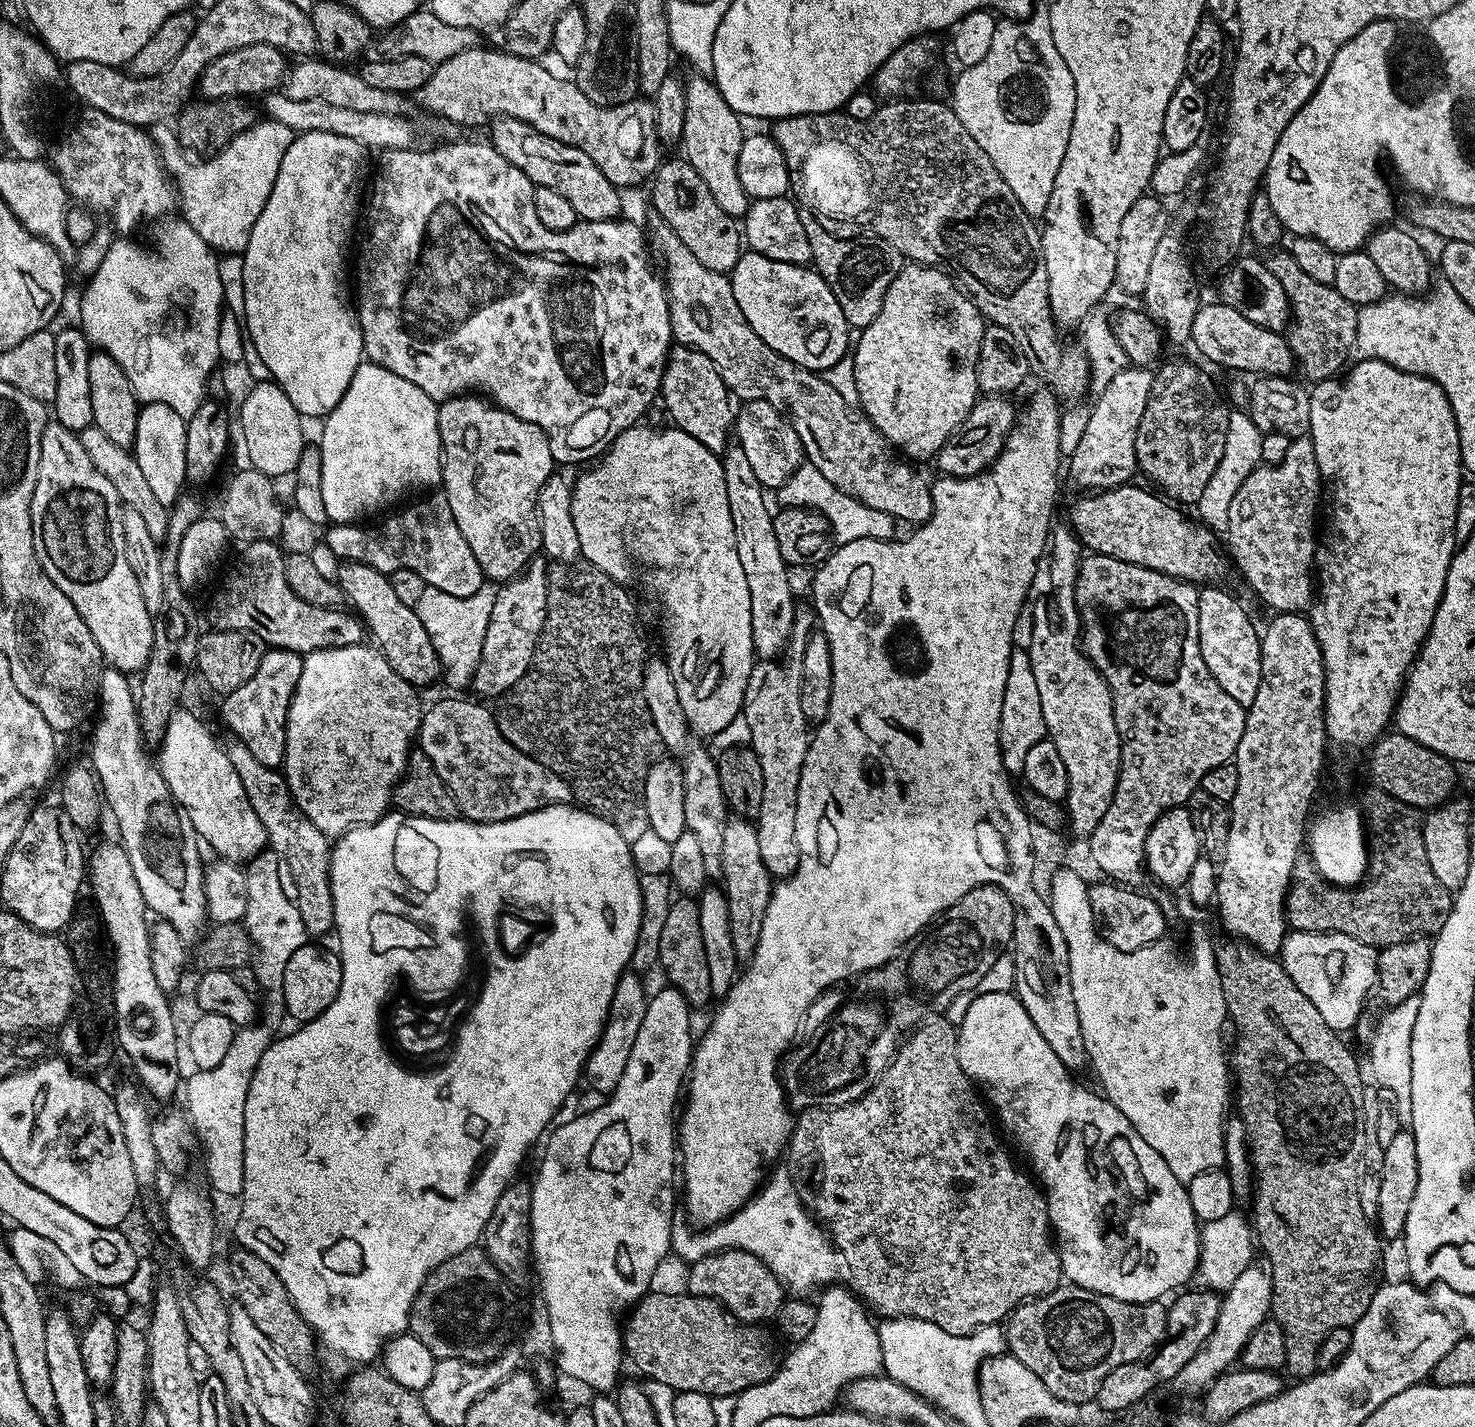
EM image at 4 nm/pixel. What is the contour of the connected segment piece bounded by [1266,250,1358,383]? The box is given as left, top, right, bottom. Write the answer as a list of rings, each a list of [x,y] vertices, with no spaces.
[[[1291,251],[1275,252],[1271,253],[1272,257],[1267,257],[1266,263],[1270,274],[1282,282],[1282,290],[1286,290],[1288,305],[1292,307],[1286,339],[1295,363],[1311,383],[1333,379],[1345,367],[1343,364],[1356,347],[1357,305],[1346,302],[1346,298],[1342,298],[1332,285],[1314,282],[1314,278],[1308,277],[1298,267],[1298,262],[1294,262]]]

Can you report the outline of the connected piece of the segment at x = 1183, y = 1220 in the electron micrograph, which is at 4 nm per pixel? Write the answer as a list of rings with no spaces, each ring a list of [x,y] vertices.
[[[1012,992],[976,994],[968,1002],[968,1009],[965,1010],[964,1017],[958,1020],[956,1030],[958,1062],[964,1073],[978,1085],[979,1091],[986,1097],[987,1103],[994,1109],[994,1116],[999,1127],[1001,1129],[1004,1127],[1012,1135],[1013,1142],[1024,1151],[1025,1158],[1032,1163],[1033,1169],[1031,1168],[1031,1171],[1044,1193],[1044,1199],[1048,1202],[1048,1222],[1054,1233],[1054,1247],[1060,1253],[1060,1270],[1063,1279],[1067,1283],[1076,1284],[1091,1292],[1106,1294],[1110,1298],[1118,1298],[1122,1302],[1138,1302],[1139,1304],[1160,1300],[1167,1292],[1182,1287],[1187,1280],[1191,1281],[1195,1277],[1196,1267],[1200,1261],[1200,1229],[1202,1224],[1194,1214],[1194,1206],[1190,1206],[1185,1181],[1174,1178],[1174,1174],[1171,1172],[1170,1166],[1166,1166],[1162,1154],[1158,1154],[1158,1150],[1154,1150],[1154,1146],[1148,1145],[1142,1138],[1142,1134],[1138,1134],[1138,1130],[1134,1130],[1134,1126],[1130,1126],[1126,1114],[1122,1114],[1122,1110],[1118,1110],[1118,1106],[1111,1104],[1108,1097],[1103,1094],[1095,1096],[1090,1089],[1083,1088],[1068,1073],[1067,1066],[1060,1061],[1059,1054],[1052,1049],[1052,1044],[1048,1041],[1051,1039],[1045,1033],[1040,1032],[1038,1026],[1034,1026],[1034,1022],[1030,1022],[1030,1014],[1026,1014],[1022,1002],[1015,994]]]

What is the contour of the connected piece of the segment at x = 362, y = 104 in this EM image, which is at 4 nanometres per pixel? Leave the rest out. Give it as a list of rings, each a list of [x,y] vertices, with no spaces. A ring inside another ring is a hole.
[[[304,58],[293,63],[282,90],[290,98],[298,98],[300,102],[310,100],[331,102],[333,106],[342,106],[346,110],[358,110],[366,114],[403,116],[409,111],[407,109],[409,97],[405,93],[377,90],[375,86],[362,82],[359,71],[348,66],[333,64],[323,58]]]

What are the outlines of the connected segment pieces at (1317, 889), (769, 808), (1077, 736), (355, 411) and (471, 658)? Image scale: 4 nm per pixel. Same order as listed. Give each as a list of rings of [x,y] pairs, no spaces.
[[[1387,793],[1376,794],[1372,798],[1372,810],[1374,810],[1374,816],[1380,818],[1380,824],[1384,824],[1384,836],[1388,836],[1388,840],[1370,840],[1370,844],[1376,847],[1376,860],[1368,857],[1366,879],[1353,887],[1339,888],[1337,884],[1332,884],[1330,881],[1324,880],[1322,874],[1318,874],[1318,870],[1313,868],[1311,863],[1301,863],[1297,867],[1296,873],[1292,876],[1292,884],[1288,887],[1288,897],[1284,903],[1284,910],[1288,913],[1289,929],[1298,932],[1337,932],[1338,934],[1346,934],[1350,938],[1358,938],[1358,942],[1366,942],[1371,948],[1377,950],[1386,946],[1394,946],[1394,942],[1406,942],[1407,940],[1415,940],[1417,938],[1432,938],[1442,930],[1442,926],[1452,909],[1454,896],[1446,886],[1442,886],[1442,882],[1438,882],[1438,878],[1434,878],[1434,870],[1430,870],[1430,858],[1424,860],[1424,856],[1426,855],[1426,842],[1420,844],[1420,837],[1424,835],[1424,828],[1416,828],[1416,818],[1421,813],[1415,808],[1403,808],[1399,801]]]
[[[801,611],[792,623],[792,634],[788,637],[786,645],[786,655],[792,659],[789,664],[779,664],[780,660],[776,658],[764,658],[753,663],[752,673],[744,691],[742,709],[752,735],[750,747],[762,762],[764,779],[762,806],[754,818],[758,854],[762,854],[762,862],[768,872],[781,872],[779,875],[784,878],[795,872],[800,861],[796,841],[796,807],[800,775],[810,739],[810,722],[802,714],[800,679],[804,651],[808,645],[808,638],[814,631],[814,616],[811,611],[808,612]]]
[[[1053,527],[1050,532],[1050,556],[1052,552],[1052,561],[1048,564],[1048,584],[1052,587],[1052,609],[1045,614],[1040,620],[1040,625],[1032,632],[1032,641],[1026,645],[1026,651],[1030,658],[1030,666],[1034,670],[1034,682],[1038,682],[1038,698],[1042,702],[1042,718],[1044,719],[1044,727],[1046,729],[1047,739],[1058,750],[1058,754],[1062,754],[1062,763],[1066,765],[1066,778],[1068,779],[1068,790],[1066,793],[1066,809],[1068,811],[1068,822],[1071,831],[1076,831],[1081,838],[1087,838],[1092,835],[1094,826],[1098,826],[1098,822],[1102,822],[1106,809],[1110,807],[1110,802],[1114,798],[1114,790],[1118,786],[1118,774],[1120,773],[1120,735],[1116,729],[1114,722],[1114,710],[1112,709],[1112,695],[1108,689],[1108,683],[1104,680],[1103,674],[1092,664],[1092,661],[1084,655],[1082,651],[1082,629],[1080,627],[1080,611],[1076,605],[1076,579],[1080,573],[1080,565],[1082,563],[1082,540],[1079,535],[1071,527],[1059,528]]]
[[[362,362],[358,366],[358,370],[354,370],[354,378],[350,378],[350,386],[346,390],[346,394],[342,394],[338,406],[334,406],[334,410],[328,413],[323,424],[324,433],[321,434],[320,441],[318,441],[320,461],[322,462],[322,503],[325,504],[326,514],[333,525],[364,522],[367,516],[372,516],[375,512],[390,507],[399,496],[406,495],[411,488],[428,488],[426,490],[432,490],[441,483],[442,453],[440,451],[438,404],[437,401],[431,400],[418,386],[414,386],[414,382],[406,382],[406,378],[402,378],[377,364]]]
[[[483,586],[472,597],[454,597],[440,589],[427,587],[415,606],[430,642],[434,642],[436,656],[440,660],[443,683],[452,688],[467,689],[482,654],[482,642],[486,638],[486,626],[490,622],[490,610],[496,601],[495,591]]]

